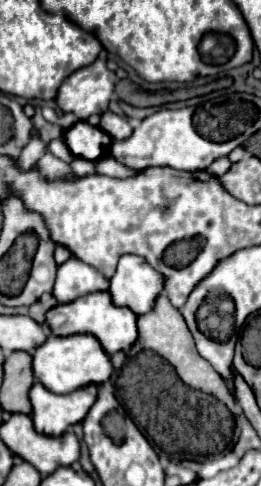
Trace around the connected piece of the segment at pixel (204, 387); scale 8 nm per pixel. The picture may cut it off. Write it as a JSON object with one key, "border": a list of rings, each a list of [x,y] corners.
{"border":[[[160,294],[160,296],[156,298],[156,304],[154,304],[152,312],[146,312],[144,316],[138,316],[138,332],[140,332],[140,336],[138,336],[136,344],[134,344],[132,350],[130,350],[132,356],[134,356],[136,352],[140,352],[140,350],[154,350],[154,352],[158,352],[162,358],[166,358],[166,360],[176,368],[180,380],[182,380],[186,386],[198,388],[198,390],[202,390],[202,392],[208,392],[208,394],[216,396],[218,400],[222,400],[222,402],[230,408],[232,414],[240,414],[240,406],[236,404],[236,400],[234,400],[228,384],[226,384],[224,378],[212,368],[212,364],[208,364],[208,360],[204,360],[204,358],[196,352],[192,334],[188,332],[188,326],[186,326],[186,322],[184,322],[182,314],[170,304],[170,300],[168,300],[164,294]]]}

